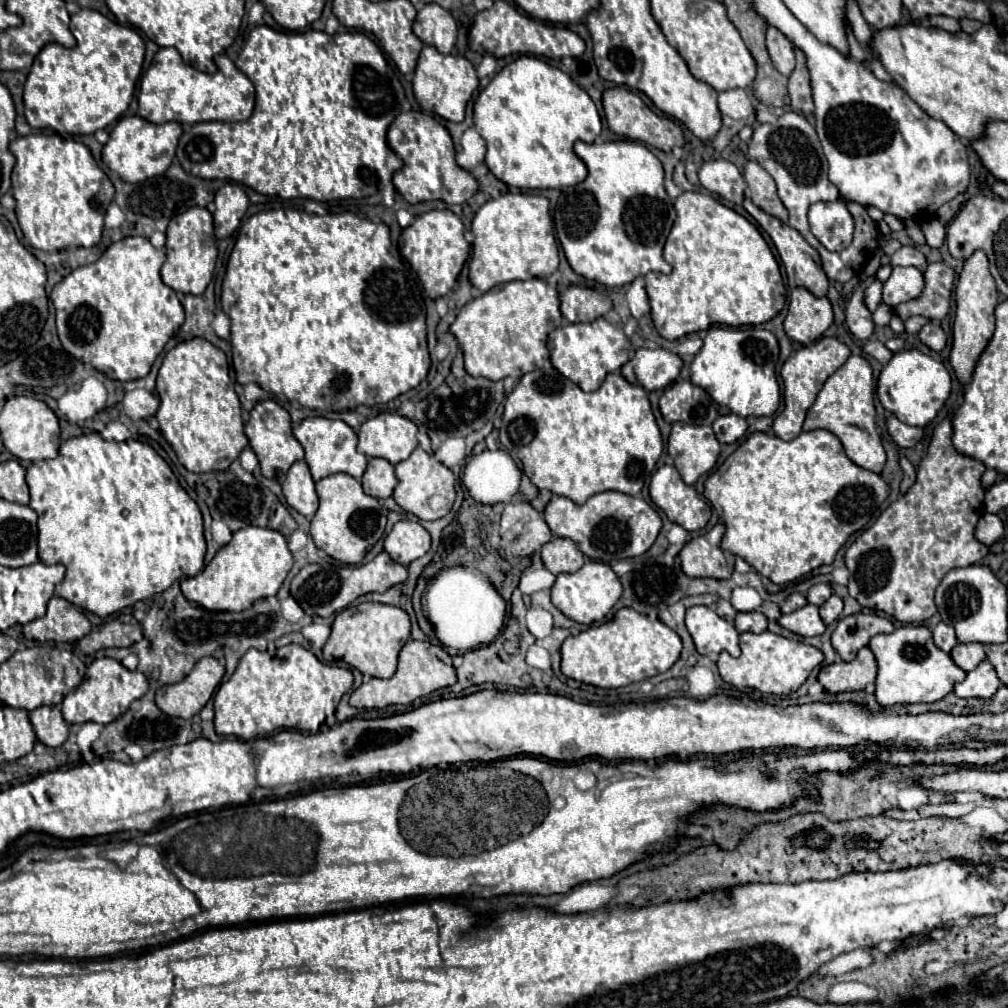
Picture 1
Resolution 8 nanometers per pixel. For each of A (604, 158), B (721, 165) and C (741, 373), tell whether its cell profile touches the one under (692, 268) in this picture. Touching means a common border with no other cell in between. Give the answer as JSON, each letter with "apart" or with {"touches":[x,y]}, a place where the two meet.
{"A":{"touches":[663,247]},"B":{"touches":[709,193]},"C":{"touches":[730,326]}}

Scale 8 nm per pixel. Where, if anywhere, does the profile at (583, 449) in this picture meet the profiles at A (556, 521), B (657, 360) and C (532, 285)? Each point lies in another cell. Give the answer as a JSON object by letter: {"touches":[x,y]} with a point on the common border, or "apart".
{"A":{"touches":[594,494]},"B":{"touches":[633,383]},"C":{"touches":[530,371]}}

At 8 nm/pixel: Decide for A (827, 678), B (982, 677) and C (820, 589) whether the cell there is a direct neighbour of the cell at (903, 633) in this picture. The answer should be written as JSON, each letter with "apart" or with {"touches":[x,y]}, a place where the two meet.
{"A":{"touches":[876,661]},"B":{"touches":[959,681]},"C":"apart"}

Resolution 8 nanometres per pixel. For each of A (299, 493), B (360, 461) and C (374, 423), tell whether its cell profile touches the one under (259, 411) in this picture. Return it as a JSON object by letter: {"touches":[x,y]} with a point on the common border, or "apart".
{"A":{"touches":[290,467]},"B":{"touches":[298,441]},"C":"apart"}

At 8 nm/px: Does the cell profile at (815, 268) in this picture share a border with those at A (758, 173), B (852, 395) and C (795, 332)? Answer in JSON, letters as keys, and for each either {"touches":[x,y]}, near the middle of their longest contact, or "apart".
{"A":{"touches":[766,212]},"B":"apart","C":{"touches":[808,290]}}

